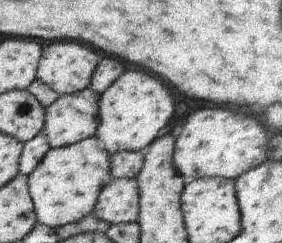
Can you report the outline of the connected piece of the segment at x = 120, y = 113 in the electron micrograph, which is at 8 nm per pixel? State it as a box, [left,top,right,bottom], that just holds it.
[96,70,175,156]

